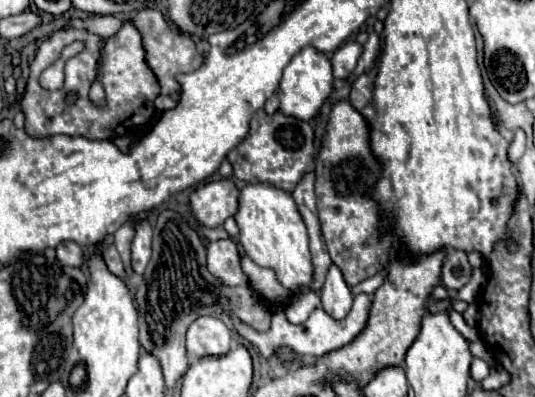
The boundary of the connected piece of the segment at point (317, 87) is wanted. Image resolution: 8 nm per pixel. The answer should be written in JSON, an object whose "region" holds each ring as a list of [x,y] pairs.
{"region":[[[304,47],[284,69],[284,77],[280,81],[278,99],[280,99],[280,113],[288,117],[296,117],[300,121],[312,121],[320,107],[328,101],[334,87],[334,75],[330,59],[324,53],[318,53],[314,47]]]}

